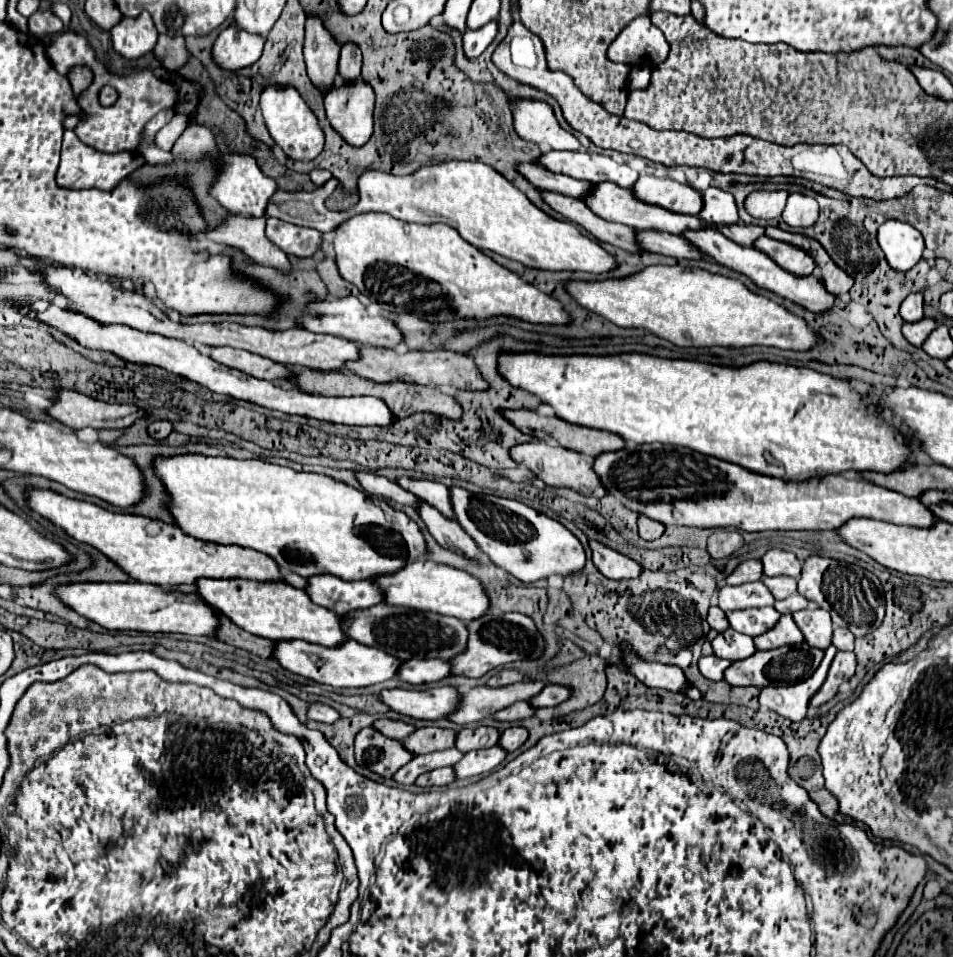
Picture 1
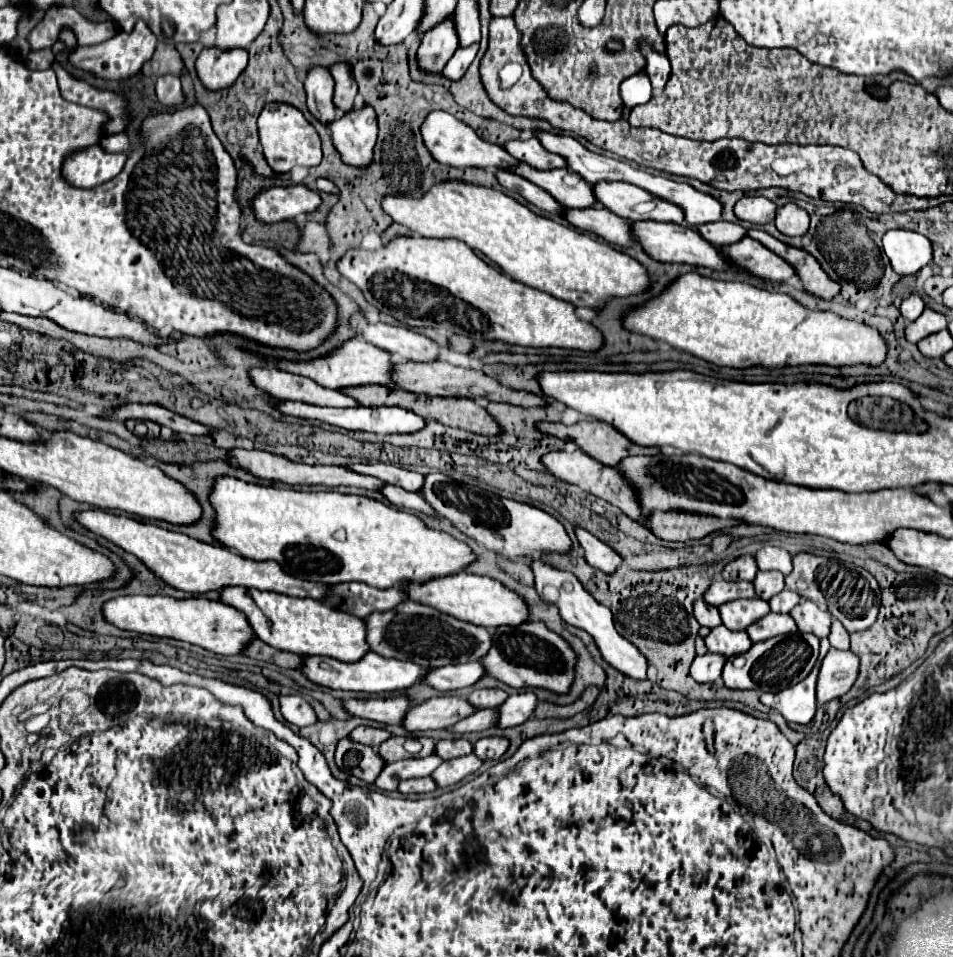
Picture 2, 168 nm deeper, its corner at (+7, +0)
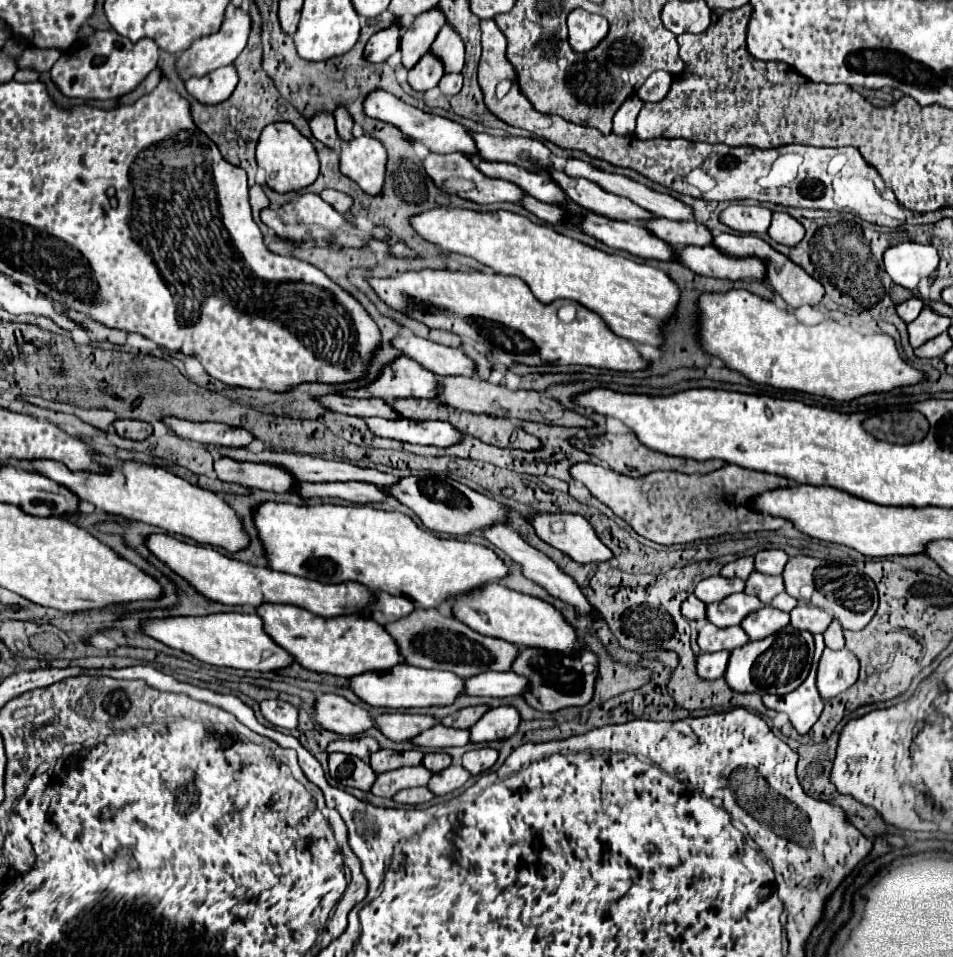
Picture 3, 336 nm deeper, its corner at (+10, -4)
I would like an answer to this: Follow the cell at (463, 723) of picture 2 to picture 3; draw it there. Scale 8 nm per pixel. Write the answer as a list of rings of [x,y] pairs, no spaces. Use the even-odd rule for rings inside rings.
[[[435,725],[421,735],[417,735],[413,745],[419,747],[451,747],[451,745],[467,745],[469,743],[469,729],[453,729],[445,725]]]

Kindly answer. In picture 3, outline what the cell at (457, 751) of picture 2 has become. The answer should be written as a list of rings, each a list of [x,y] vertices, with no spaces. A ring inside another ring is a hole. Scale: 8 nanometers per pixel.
[[[435,751],[435,753],[425,753],[423,757],[423,765],[431,771],[431,773],[437,773],[445,767],[451,765],[451,755],[443,753],[443,751]]]

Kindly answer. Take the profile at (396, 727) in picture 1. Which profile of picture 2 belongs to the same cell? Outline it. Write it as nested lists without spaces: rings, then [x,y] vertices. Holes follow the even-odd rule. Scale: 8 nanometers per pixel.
[[[356,727],[350,733],[350,739],[362,745],[370,745],[370,747],[378,747],[380,743],[384,743],[386,739],[390,739],[390,733],[384,729],[376,729],[376,727]]]

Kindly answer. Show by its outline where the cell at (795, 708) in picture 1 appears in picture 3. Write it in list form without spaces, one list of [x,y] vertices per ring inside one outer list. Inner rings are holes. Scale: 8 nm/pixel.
[[[811,671],[809,677],[795,691],[783,697],[763,695],[763,705],[767,709],[787,713],[797,733],[809,733],[809,729],[815,725],[823,711],[823,699],[815,687],[815,671]]]

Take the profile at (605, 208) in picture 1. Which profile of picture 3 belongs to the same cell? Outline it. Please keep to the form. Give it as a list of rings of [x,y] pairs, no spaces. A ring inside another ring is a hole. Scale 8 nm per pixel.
[[[481,161],[477,169],[483,175],[495,177],[495,179],[505,179],[515,185],[519,185],[527,195],[543,201],[543,203],[555,203],[555,205],[565,205],[567,195],[549,179],[547,173],[531,173],[525,171],[523,167],[511,165],[511,163],[495,163],[495,161]]]

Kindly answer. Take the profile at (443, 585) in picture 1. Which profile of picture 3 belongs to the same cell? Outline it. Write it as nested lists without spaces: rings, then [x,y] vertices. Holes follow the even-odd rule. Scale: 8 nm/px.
[[[485,583],[481,591],[473,591],[473,595],[461,595],[461,599],[447,599],[451,605],[451,615],[461,619],[467,627],[473,627],[477,633],[485,633],[489,637],[499,637],[519,647],[539,647],[549,651],[561,651],[571,655],[575,645],[575,631],[565,623],[563,615],[549,603],[507,589],[499,583]]]

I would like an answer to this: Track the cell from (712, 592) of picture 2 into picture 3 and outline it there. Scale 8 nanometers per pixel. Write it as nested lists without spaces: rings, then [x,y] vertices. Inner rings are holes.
[[[721,575],[703,579],[697,589],[695,589],[695,597],[701,599],[705,605],[709,603],[717,603],[719,599],[725,599],[733,593],[741,593],[745,591],[745,581],[741,579],[723,579]]]

